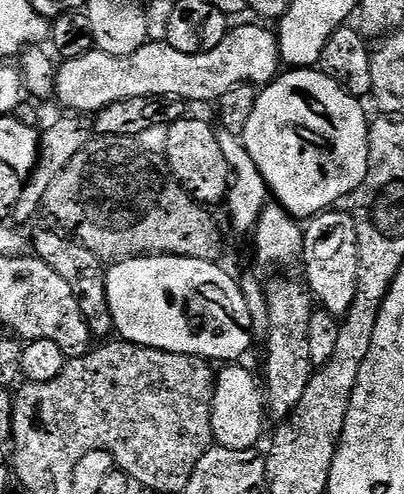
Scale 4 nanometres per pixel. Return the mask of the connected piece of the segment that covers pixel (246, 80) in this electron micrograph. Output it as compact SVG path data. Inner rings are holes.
M239 26L236 30L235 27L228 29L225 40L204 54L177 52L177 48L170 46L167 41L150 41L136 54L125 58L91 49L79 58L66 59L58 67L54 97L61 105L71 109L68 111L83 116L94 115L117 100L129 100L133 96L179 98L188 104L215 104L238 86L250 84L256 88L266 87L280 73L281 59L276 31L266 30L263 26Z

